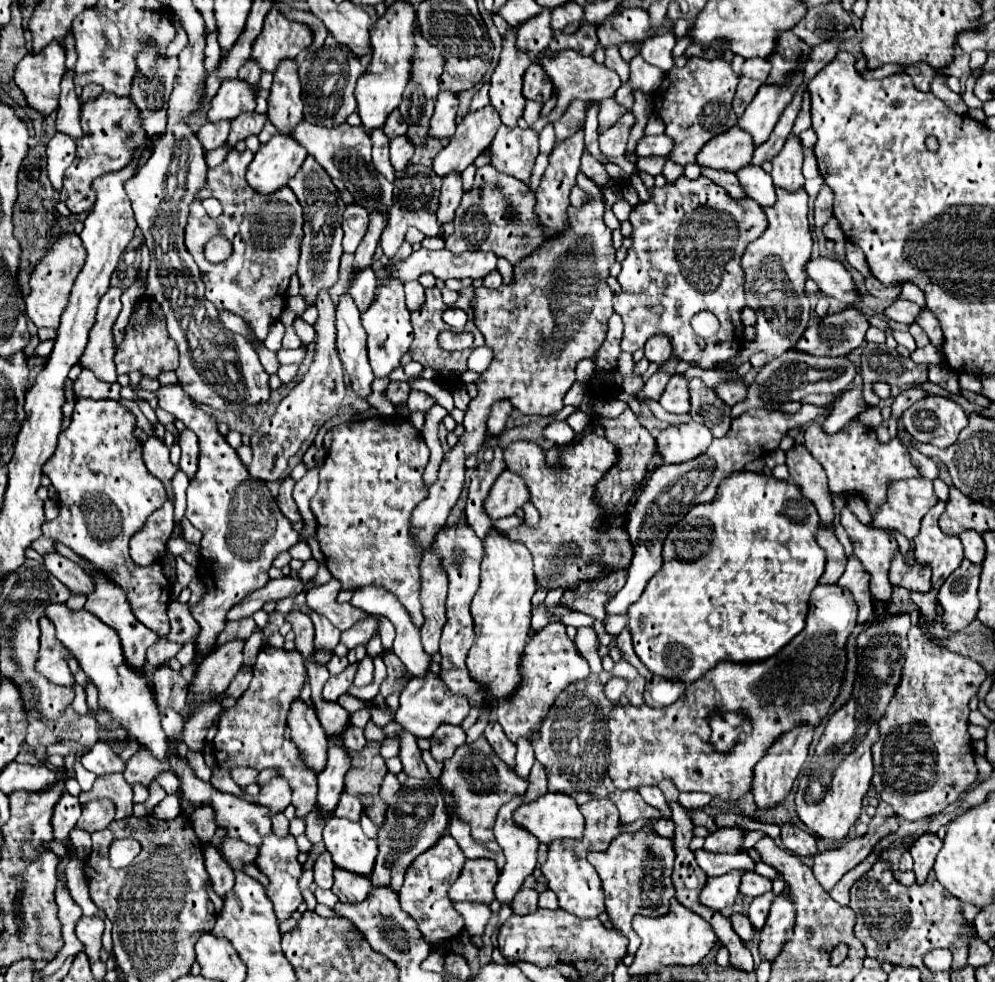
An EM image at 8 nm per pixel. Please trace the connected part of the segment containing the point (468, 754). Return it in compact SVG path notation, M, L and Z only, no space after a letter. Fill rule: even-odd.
M479 736L473 744L459 746L455 754L447 762L443 762L439 784L455 802L451 816L471 826L471 838L475 842L489 842L495 838L493 824L499 808L507 804L515 794L523 794L523 790L527 790L529 786L527 778L519 778L515 770L499 762L499 756L491 750L489 742L483 736Z

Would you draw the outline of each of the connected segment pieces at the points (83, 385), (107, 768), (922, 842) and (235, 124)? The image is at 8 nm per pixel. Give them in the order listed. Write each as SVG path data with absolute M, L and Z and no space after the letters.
M81 370L79 378L77 378L77 398L113 398L113 400L121 400L121 386L115 384L107 384L107 382L99 382L95 378L95 374L91 374L91 370Z
M97 742L93 746L93 750L83 754L79 760L89 772L93 772L97 776L109 774L109 772L123 772L123 768L125 768L125 762L105 742Z
M925 832L921 836L917 836L913 840L913 846L911 846L911 856L915 860L915 866L913 866L913 872L917 876L917 884L923 884L929 870L933 868L933 862L935 862L935 856L941 848L941 838L933 832Z
M251 112L251 114L241 114L231 122L231 134L229 134L229 146L233 148L239 140L245 140L251 134L259 134L263 124L267 120L267 114Z

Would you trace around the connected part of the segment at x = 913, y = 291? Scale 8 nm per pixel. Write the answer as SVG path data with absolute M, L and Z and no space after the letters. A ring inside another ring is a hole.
M905 282L905 284L901 286L901 298L913 300L913 302L917 302L920 307L925 307L925 296L923 296L923 292L921 292L915 284L911 284L911 282Z

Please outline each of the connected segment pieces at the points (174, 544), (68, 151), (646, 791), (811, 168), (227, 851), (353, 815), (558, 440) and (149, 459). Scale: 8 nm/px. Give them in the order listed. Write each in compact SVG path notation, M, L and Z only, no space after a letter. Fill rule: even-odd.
M181 536L175 539L170 538L166 544L166 550L171 552L171 554L173 554L174 556L182 555L186 550L198 552L199 549L199 545L188 543Z
M55 132L55 136L47 146L47 172L49 172L51 184L57 190L61 190L63 172L71 166L73 158L75 158L75 140Z
M641 786L639 790L637 790L641 796L643 796L643 800L647 800L651 806L655 806L655 808L659 808L661 812L663 812L663 818L669 818L669 808L667 808L667 802L665 802L665 796L663 796L663 792L659 790L659 788L655 788L655 786Z
M805 148L803 176L805 176L805 178L815 178L815 176L819 176L819 170L817 170L817 160L815 160L815 154L813 154L813 148Z
M223 838L223 842L221 842L221 854L229 860L233 870L241 870L243 872L247 866L255 866L255 858L259 856L257 852L259 852L257 846L245 844L241 840Z
M343 792L341 798L339 798L339 806L335 808L335 816L343 816L343 818L349 818L349 820L357 822L361 810L363 810L363 806L361 806L359 798Z
M551 422L543 428L543 438L553 444L567 444L573 440L573 436L575 432L569 428L567 422Z
M151 436L143 444L143 460L145 460L147 470L153 476L157 476L165 484L167 494L173 496L173 490L171 490L169 482L171 482L173 474L177 472L177 466L171 464L171 460L169 460L169 446L163 440L159 440L157 436Z

